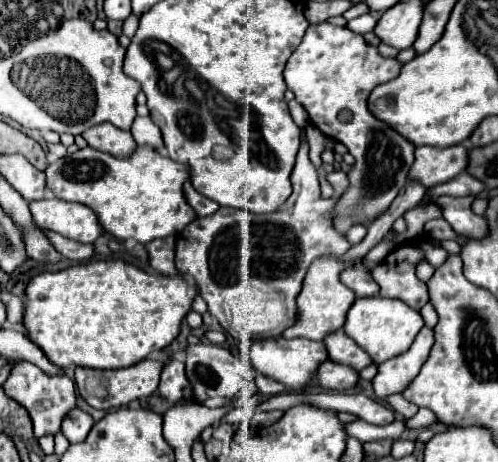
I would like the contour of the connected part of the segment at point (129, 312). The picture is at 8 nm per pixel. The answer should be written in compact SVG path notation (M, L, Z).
M89 260L85 264L77 264L77 266L69 266L65 270L59 270L59 272L43 272L39 276L35 276L27 290L27 304L25 304L25 328L27 328L27 336L47 354L47 358L57 364L59 368L67 368L71 364L75 366L87 366L87 368L103 368L103 370L109 370L109 368L127 368L127 366L133 366L141 360L145 360L151 352L155 350L163 350L165 346L169 346L177 336L179 336L179 330L181 330L181 320L189 314L191 310L191 304L193 304L193 298L197 296L197 288L185 278L185 276L161 276L161 274L155 274L155 272L147 272L135 264L129 264L125 260Z

